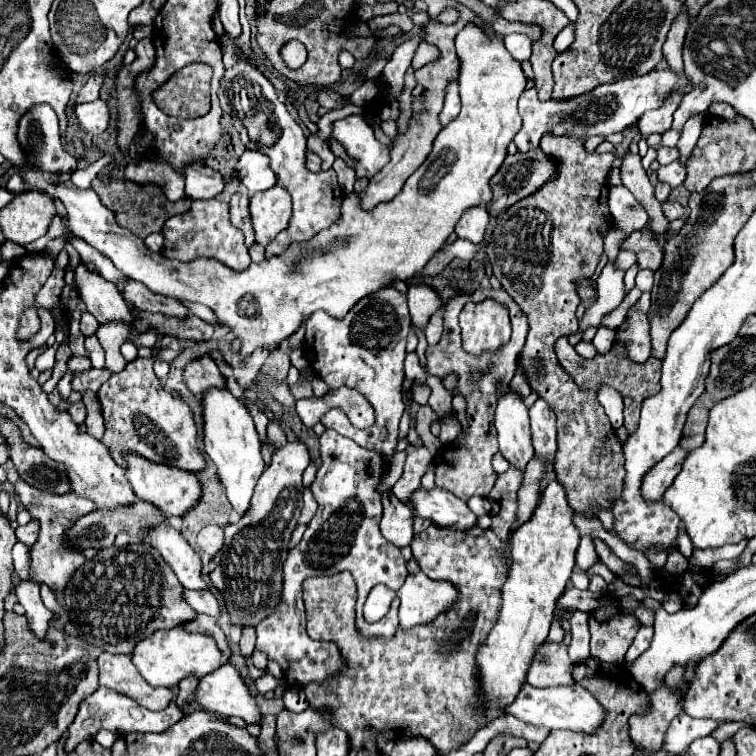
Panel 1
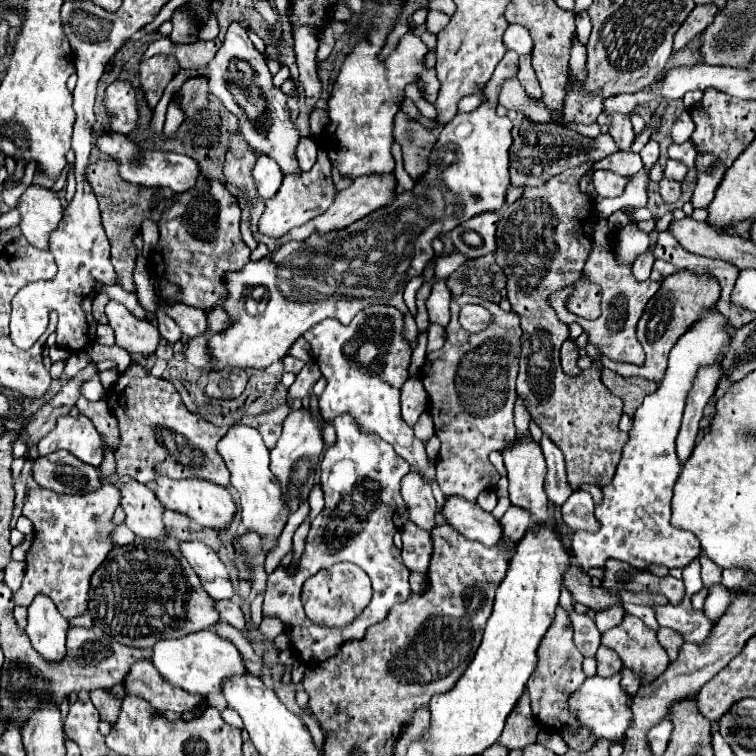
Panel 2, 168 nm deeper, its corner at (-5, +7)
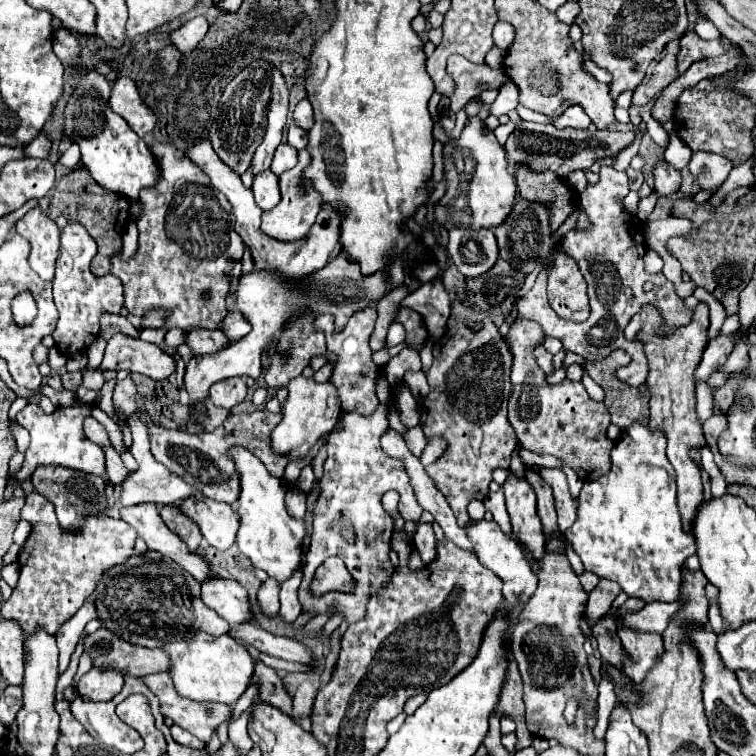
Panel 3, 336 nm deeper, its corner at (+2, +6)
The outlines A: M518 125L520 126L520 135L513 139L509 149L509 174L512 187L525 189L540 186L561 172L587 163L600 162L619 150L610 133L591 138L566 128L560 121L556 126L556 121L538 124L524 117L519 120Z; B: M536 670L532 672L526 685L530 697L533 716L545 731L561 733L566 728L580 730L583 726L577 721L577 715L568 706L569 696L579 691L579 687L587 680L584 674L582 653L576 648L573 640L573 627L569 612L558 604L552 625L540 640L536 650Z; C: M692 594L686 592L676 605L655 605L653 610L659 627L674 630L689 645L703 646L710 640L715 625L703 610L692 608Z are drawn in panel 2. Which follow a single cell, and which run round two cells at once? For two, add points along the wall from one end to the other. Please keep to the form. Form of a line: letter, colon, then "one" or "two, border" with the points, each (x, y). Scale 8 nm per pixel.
A: one
B: one
C: one

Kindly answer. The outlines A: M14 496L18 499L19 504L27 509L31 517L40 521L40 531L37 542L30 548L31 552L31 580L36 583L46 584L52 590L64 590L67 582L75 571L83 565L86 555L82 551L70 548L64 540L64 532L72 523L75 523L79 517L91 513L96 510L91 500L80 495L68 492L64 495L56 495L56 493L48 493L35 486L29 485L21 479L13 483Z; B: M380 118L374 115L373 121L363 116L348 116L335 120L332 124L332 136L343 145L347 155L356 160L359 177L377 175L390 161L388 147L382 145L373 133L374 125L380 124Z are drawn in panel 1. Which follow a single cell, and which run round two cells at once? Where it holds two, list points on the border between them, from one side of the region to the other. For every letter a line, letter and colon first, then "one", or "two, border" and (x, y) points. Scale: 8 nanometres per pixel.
A: one
B: one

